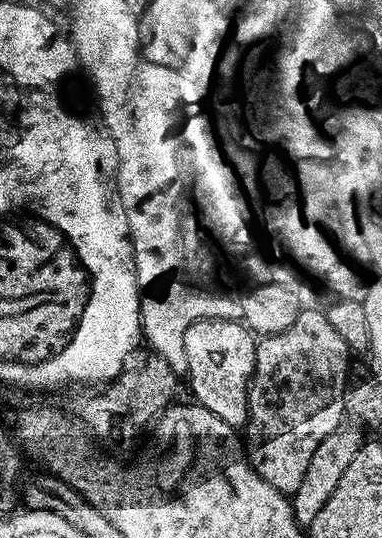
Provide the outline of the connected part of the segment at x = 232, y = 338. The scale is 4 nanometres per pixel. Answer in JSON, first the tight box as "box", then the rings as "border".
{"box":[184,319,257,430],"border":[[[235,319],[199,320],[186,330],[184,353],[188,367],[186,379],[195,403],[222,418],[234,430],[247,423],[248,383],[252,380],[257,337]]]}

